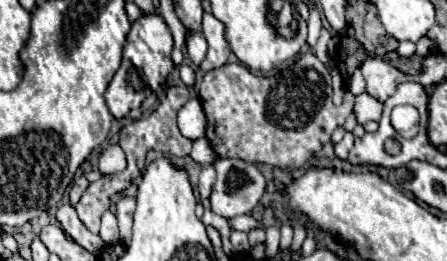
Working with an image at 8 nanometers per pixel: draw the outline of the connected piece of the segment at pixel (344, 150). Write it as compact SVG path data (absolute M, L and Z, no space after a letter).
M346 132L344 138L336 144L336 156L338 158L346 158L350 148L352 148L352 144L354 144L354 136L352 136L352 132Z

